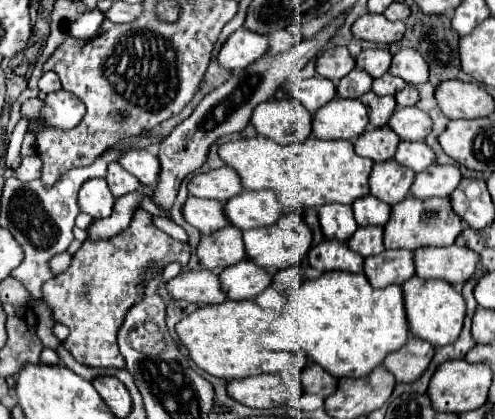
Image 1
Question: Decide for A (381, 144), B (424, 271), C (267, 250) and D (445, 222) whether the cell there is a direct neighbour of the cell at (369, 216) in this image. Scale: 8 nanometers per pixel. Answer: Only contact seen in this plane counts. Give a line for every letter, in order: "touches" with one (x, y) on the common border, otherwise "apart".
A: apart
B: apart
C: apart
D: touches (389, 216)

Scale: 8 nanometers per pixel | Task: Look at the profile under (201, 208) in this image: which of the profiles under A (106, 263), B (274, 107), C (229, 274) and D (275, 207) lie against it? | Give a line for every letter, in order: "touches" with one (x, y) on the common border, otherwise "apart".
A: apart
B: apart
C: apart
D: touches (225, 214)

